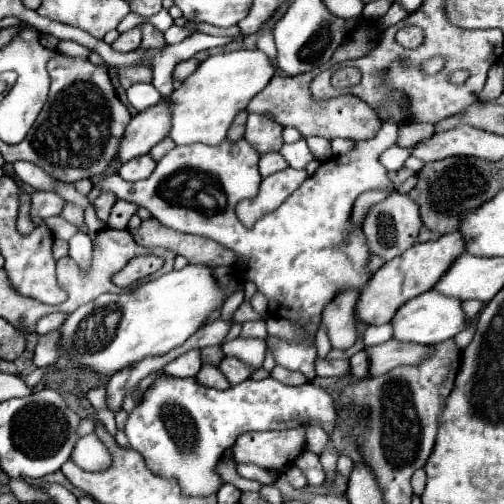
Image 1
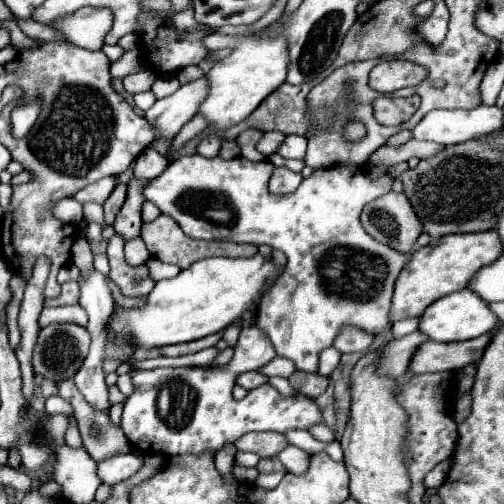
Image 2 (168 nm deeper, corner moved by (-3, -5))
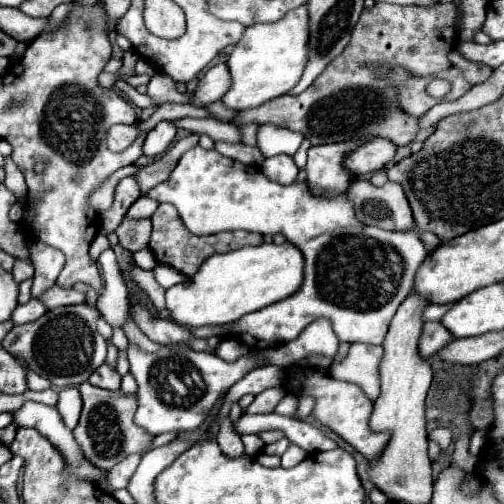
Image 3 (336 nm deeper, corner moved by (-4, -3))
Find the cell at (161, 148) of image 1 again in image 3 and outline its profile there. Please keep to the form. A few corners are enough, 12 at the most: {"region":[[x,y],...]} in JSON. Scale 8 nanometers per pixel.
{"region":[[218,100],[208,106],[208,112],[216,120],[232,120],[234,112],[226,110]]}

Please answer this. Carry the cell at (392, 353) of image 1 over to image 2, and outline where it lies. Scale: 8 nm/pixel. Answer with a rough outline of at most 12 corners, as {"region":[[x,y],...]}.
{"region":[[493,334],[425,342],[409,372],[455,372],[477,364]]}

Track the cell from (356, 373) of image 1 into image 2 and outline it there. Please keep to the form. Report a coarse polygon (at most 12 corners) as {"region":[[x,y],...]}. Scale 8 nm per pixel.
{"region":[[417,330],[389,342],[379,372],[403,376],[425,334]]}

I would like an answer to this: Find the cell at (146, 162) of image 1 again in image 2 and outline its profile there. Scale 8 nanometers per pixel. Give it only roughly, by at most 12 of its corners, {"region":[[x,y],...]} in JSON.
{"region":[[149,146],[135,160],[135,178],[153,180],[167,158]]}

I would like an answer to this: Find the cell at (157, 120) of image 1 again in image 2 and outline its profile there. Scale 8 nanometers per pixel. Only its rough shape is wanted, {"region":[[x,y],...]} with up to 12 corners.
{"region":[[207,76],[157,100],[145,118],[173,138],[209,94]]}

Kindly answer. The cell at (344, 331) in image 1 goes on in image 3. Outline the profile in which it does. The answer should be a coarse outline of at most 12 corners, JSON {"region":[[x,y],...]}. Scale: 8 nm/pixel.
{"region":[[350,344],[348,356],[332,364],[336,380],[358,384],[378,396],[382,348]]}

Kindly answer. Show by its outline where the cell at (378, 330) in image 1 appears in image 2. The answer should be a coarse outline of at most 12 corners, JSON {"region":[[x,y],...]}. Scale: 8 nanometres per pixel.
{"region":[[407,318],[393,324],[395,338],[419,328],[419,318]]}

